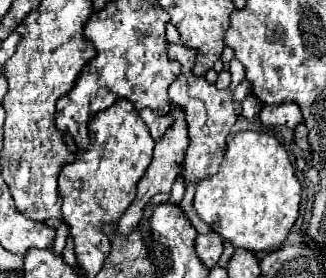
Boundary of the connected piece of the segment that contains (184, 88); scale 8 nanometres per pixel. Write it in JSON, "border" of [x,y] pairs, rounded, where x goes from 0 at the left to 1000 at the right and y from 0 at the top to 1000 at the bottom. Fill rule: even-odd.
{"border":[[[518,151],[512,158],[512,201],[525,216],[555,223],[555,237],[561,237],[555,266],[518,309],[518,353],[525,353],[525,367],[561,381],[561,396],[574,410],[574,446],[580,446],[580,532],[574,532],[567,576],[561,576],[567,583],[567,647],[574,655],[610,655],[617,640],[660,626],[672,612],[702,468],[709,468],[709,453],[721,446],[721,424],[727,424],[709,338],[752,284],[752,252],[739,223],[715,209],[706,219],[709,306],[690,324],[666,324],[629,281],[598,281],[586,266],[586,245],[598,234],[598,180]]]}

